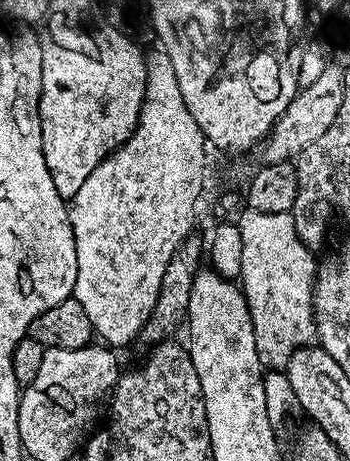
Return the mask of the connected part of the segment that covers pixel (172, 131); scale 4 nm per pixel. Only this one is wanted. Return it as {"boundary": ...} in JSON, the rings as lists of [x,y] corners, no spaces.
{"boundary":[[[157,51],[154,57],[150,56],[148,58],[147,64],[149,67],[147,91],[145,92],[145,102],[141,108],[135,131],[125,142],[108,154],[105,160],[99,163],[99,167],[95,167],[95,171],[91,171],[91,175],[83,183],[83,187],[79,187],[79,191],[67,205],[69,222],[75,235],[75,255],[77,256],[77,274],[75,275],[73,296],[77,298],[79,303],[83,303],[83,311],[87,311],[87,319],[91,319],[94,334],[98,338],[102,337],[100,340],[109,347],[129,345],[133,340],[136,342],[140,338],[141,328],[147,323],[147,319],[159,299],[163,273],[167,271],[167,265],[171,263],[171,259],[179,246],[185,242],[181,238],[181,161],[193,161],[193,157],[197,157],[197,153],[207,151],[207,142],[203,131],[199,127],[199,123],[195,123],[191,111],[187,109],[187,103],[183,101],[183,91],[180,90],[179,78],[175,73],[175,67],[171,67],[171,59],[163,51]]]}

